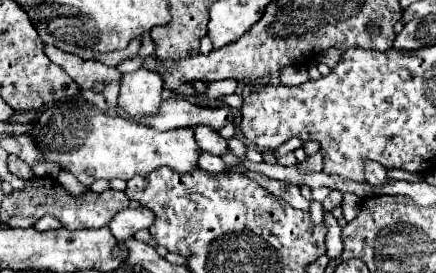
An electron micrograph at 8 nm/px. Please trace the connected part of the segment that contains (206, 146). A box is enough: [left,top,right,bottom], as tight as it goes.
[194,125,228,155]

